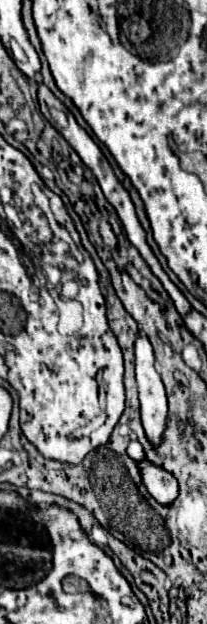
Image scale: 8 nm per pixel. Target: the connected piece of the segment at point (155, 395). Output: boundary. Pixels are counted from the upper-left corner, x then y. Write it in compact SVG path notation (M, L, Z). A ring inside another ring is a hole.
M141 335L135 341L135 373L141 401L141 421L149 441L157 447L167 423L167 395L163 381L155 369L153 347L149 339Z

